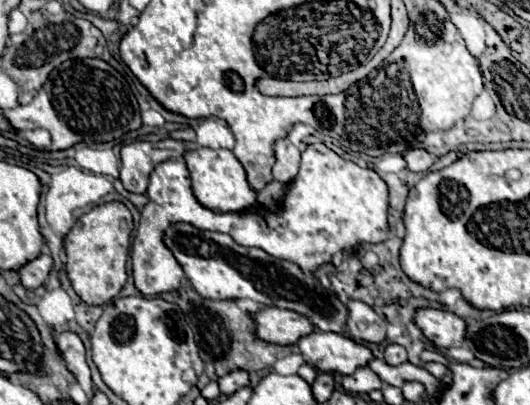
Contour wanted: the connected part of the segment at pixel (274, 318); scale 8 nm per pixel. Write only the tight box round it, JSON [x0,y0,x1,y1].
[252,307,316,345]

